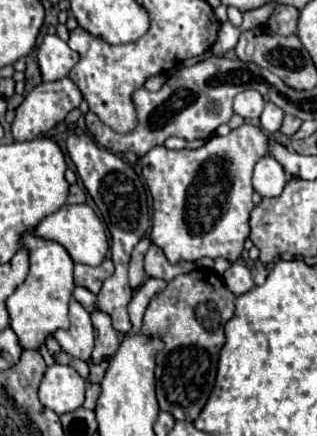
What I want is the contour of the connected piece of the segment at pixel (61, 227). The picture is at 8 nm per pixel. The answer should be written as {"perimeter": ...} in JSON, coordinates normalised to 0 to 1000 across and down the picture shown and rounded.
{"perimeter":[[[205,468],[205,472],[192,472],[180,486],[167,486],[129,505],[129,514],[110,523],[110,541],[192,560],[218,578],[230,601],[243,601],[243,606],[312,610],[344,578],[331,518],[312,505],[312,495],[293,486],[293,477],[281,477],[274,468]]]}

